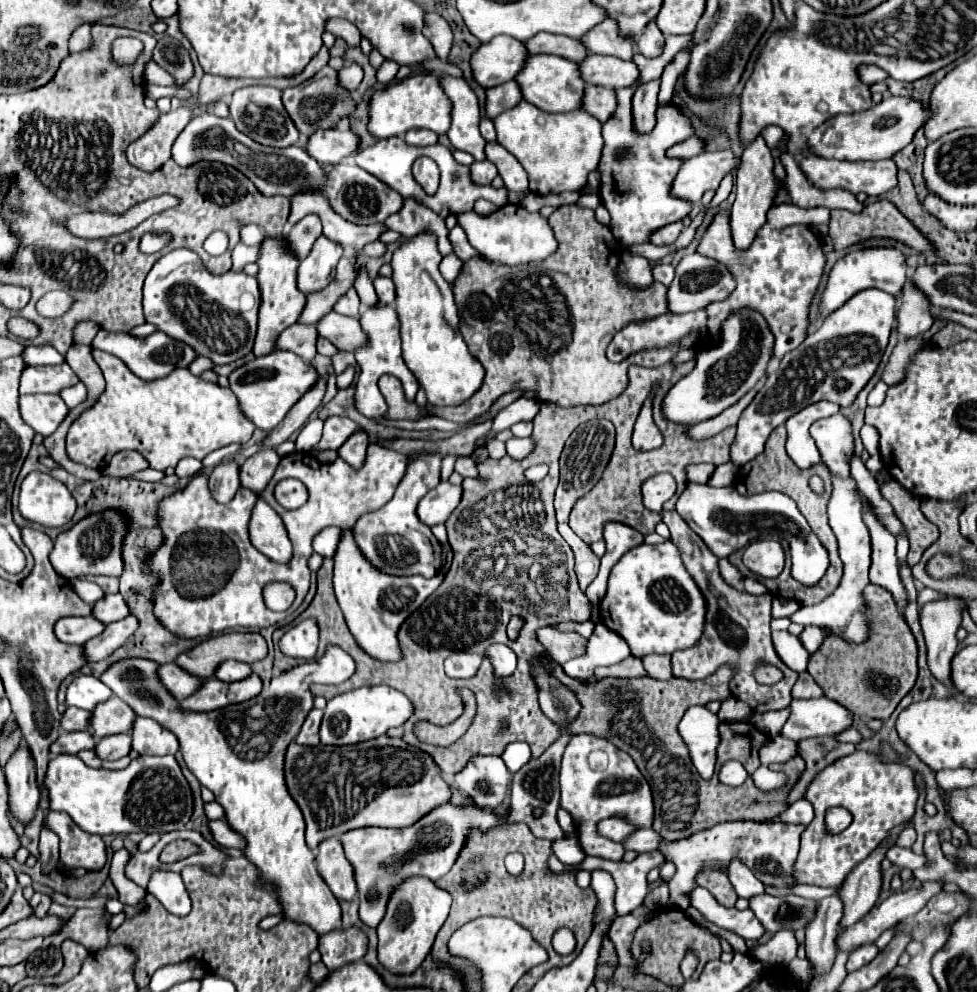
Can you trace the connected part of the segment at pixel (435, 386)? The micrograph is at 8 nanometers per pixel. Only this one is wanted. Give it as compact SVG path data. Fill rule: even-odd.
M416 236L414 240L402 242L392 256L392 280L396 284L394 308L400 320L402 358L424 388L428 404L438 408L460 406L484 380L482 364L470 354L460 334L460 318L456 326L444 318L444 314L458 314L458 308L454 304L452 286L438 270L440 260L442 256L438 248L434 248L434 236Z

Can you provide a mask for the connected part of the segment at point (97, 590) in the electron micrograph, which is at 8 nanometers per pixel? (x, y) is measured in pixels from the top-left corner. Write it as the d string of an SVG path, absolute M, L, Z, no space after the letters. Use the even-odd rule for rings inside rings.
M78 578L72 580L72 588L84 602L90 602L90 604L96 604L96 600L104 596L104 592L102 592L102 588L98 584L86 582L86 580L78 580Z

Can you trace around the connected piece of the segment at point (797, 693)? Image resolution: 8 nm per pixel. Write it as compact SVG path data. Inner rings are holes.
M802 672L792 688L792 696L794 698L820 698L824 696L822 694L822 688L814 682L814 678L808 674L808 672Z

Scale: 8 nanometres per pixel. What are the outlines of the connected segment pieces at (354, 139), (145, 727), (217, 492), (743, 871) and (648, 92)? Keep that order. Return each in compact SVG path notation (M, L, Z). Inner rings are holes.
M316 130L308 140L308 152L320 164L338 164L356 154L360 138L350 130Z
M138 718L132 728L132 744L134 750L140 754L164 756L178 752L178 738L168 730L162 728L156 720Z
M224 462L218 464L214 468L214 472L208 478L208 488L210 488L210 496L218 502L218 504L228 504L236 490L240 488L238 484L238 466L234 462Z
M732 860L728 868L728 878L734 884L738 896L742 898L750 898L764 892L764 884L744 864L738 864L738 860Z
M660 80L646 82L636 88L632 98L632 128L638 134L648 134L656 124L656 96Z

